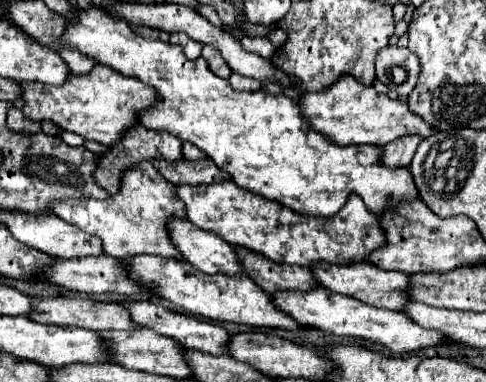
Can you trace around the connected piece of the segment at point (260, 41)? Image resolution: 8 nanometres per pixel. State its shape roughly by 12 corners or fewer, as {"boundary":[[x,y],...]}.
{"boundary":[[238,38],[248,52],[262,58],[274,56],[268,38]]}

